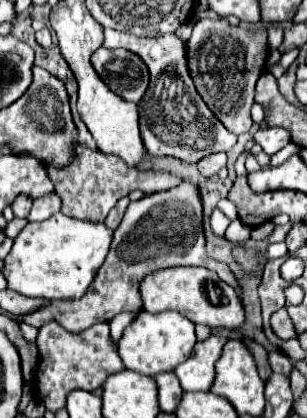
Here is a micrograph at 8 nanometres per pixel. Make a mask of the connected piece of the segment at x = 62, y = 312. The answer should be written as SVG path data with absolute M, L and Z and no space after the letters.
M191 181L181 183L169 191L159 191L153 195L145 195L141 201L135 201L127 207L127 213L121 225L113 233L113 243L105 265L101 265L97 273L97 281L89 287L89 293L81 301L67 301L61 305L47 303L45 309L25 315L25 323L41 329L45 323L55 319L69 333L81 333L87 327L111 321L119 313L137 313L141 311L141 295L139 283L141 277L147 277L153 271L181 265L197 265L215 271L225 283L229 283L237 293L237 281L225 263L219 263L205 253L205 233L203 233L203 203L199 187Z

